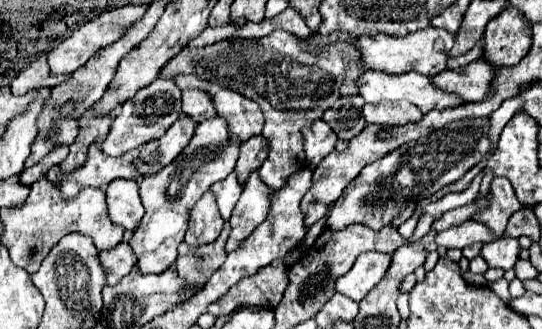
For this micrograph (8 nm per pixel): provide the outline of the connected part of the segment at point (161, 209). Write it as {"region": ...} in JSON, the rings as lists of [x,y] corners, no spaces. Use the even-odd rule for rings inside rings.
{"region":[[[215,117],[197,125],[191,143],[171,165],[163,167],[157,175],[143,179],[139,191],[145,205],[145,217],[131,237],[131,247],[137,253],[137,269],[141,273],[163,273],[175,263],[177,247],[185,237],[193,205],[215,181],[225,179],[233,171],[237,155],[239,145],[229,139],[227,121]]]}

